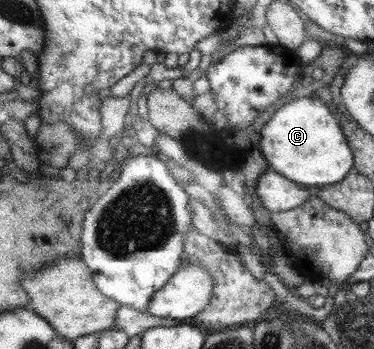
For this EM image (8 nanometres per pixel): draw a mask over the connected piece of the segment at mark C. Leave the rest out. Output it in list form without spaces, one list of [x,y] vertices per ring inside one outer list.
[[[302,97],[279,106],[260,132],[260,150],[282,178],[317,189],[343,181],[354,168],[354,155],[341,122],[329,106],[316,97]]]

